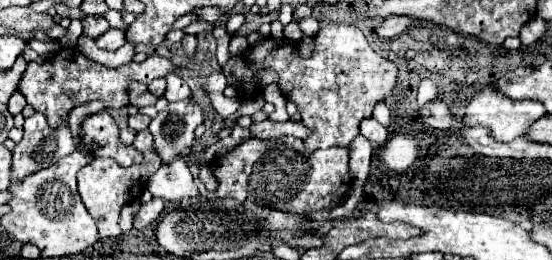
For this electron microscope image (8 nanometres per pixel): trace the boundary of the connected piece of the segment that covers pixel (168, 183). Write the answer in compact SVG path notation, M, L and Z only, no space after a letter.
M175 157L171 163L163 163L153 177L149 177L147 189L153 197L161 197L167 201L183 201L191 197L199 197L193 175L183 157Z

